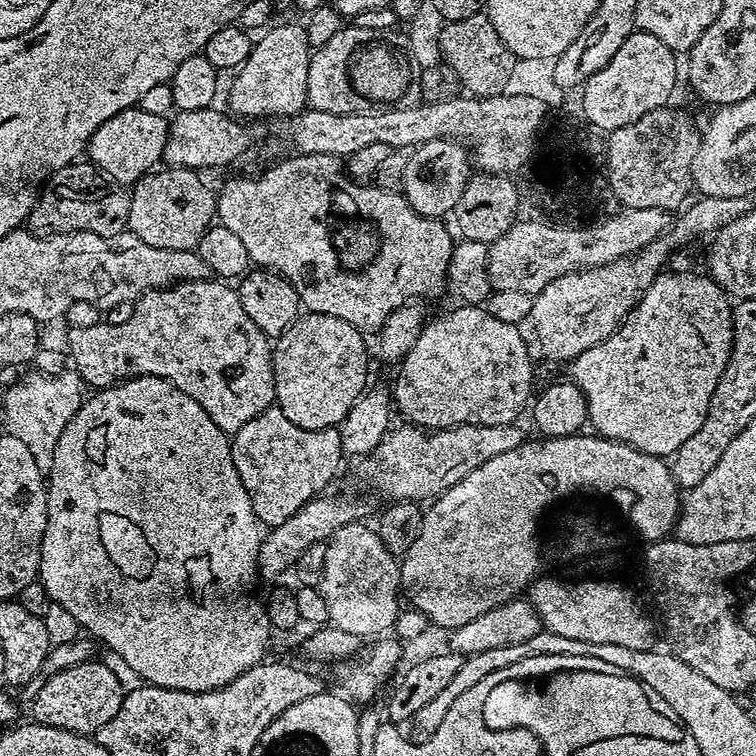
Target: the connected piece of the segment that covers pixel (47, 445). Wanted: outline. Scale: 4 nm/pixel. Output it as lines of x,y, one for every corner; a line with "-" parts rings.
69,368
52,376
40,372
25,373
4,390
2,414
4,430
21,439
30,449
38,470
47,477
53,466
54,449
67,422
77,413
86,398
86,385
76,369

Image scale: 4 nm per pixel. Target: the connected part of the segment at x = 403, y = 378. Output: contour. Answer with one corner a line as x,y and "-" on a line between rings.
456,306
453,312
448,312
445,316
440,316
436,321
425,323
421,330
421,336
414,343
414,348
406,354
404,360
398,364
400,373
396,376
396,385
391,385
391,396
398,412
404,416
409,416
413,425
419,426
425,430
433,428
450,428
453,424
510,424
517,419
516,415
520,411
525,411
530,397
533,395
532,388
532,356
528,353
528,344
524,341
524,336
512,324
507,324
504,320
499,320
496,316
491,316
480,306

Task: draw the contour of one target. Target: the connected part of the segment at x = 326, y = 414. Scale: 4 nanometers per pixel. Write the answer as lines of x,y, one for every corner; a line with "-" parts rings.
308,312
296,319
278,337
272,350
276,387
275,407
280,408
282,414
286,414
290,422
294,422
294,426
302,426
306,430
322,430
339,426
343,422
347,412
369,383
368,348
364,345
364,336
365,333
361,329
350,326
350,322
342,322
342,318

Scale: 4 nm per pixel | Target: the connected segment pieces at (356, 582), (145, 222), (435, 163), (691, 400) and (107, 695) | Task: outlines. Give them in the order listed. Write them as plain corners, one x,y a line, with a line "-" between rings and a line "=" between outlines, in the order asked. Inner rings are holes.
356,521
339,527
325,543
323,577
317,585
326,605
329,623
338,630
358,638
374,638
393,629
399,619
399,584
402,568
386,550
375,529
=
161,167
153,170
130,188
130,214
128,215
127,231
146,246
158,246
162,250
193,250
199,240
214,224
216,216
216,196
204,185
199,171
190,168
=
431,140
413,151
410,166
402,185
402,194
410,202
412,209
423,216
444,218
455,213
458,198
470,175
470,152
463,143
454,140
=
669,270
661,271
656,281
640,295
640,301
636,303
636,307
625,316
616,332
610,334
610,338
606,338
594,346
590,346
588,350
582,350
580,354
575,356
570,364
570,366
572,366
572,373
570,373
571,379
582,390
582,394
586,398
588,424
591,425
591,427
596,427
593,429
595,429
599,435
607,438
607,440
617,440
623,444
634,446
646,454
659,456
661,458
672,457
678,450
678,446
682,446
682,442
686,442
686,438
691,438
691,436
698,431
698,426
702,426
702,422
706,422
706,410
710,410
710,398
714,394
714,390
726,370
726,362
732,353
733,305
730,303
728,293
716,285
715,280
707,274
695,276
692,272
668,271
=
89,662
78,666
70,666
58,674
47,677
41,683
39,690
31,697
31,719
35,723
54,726
58,730
76,732
79,736
92,736
99,733
100,728
106,726
106,722
110,722
110,718
114,718
114,714
118,714
118,710
124,701
125,691
126,689
118,682
118,678
114,678
114,670
110,670
102,662

